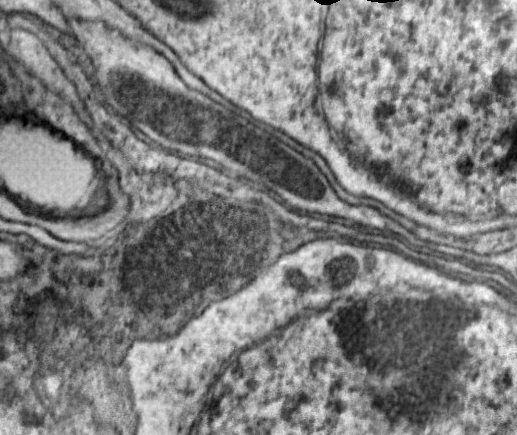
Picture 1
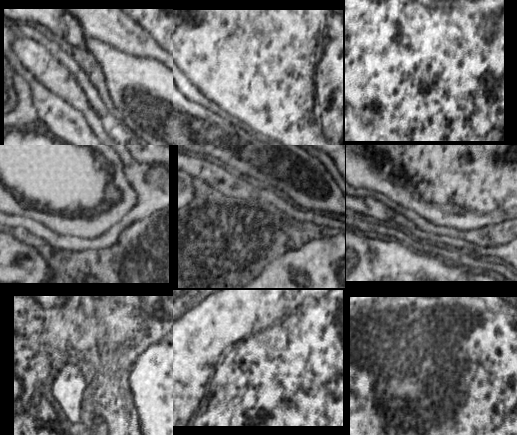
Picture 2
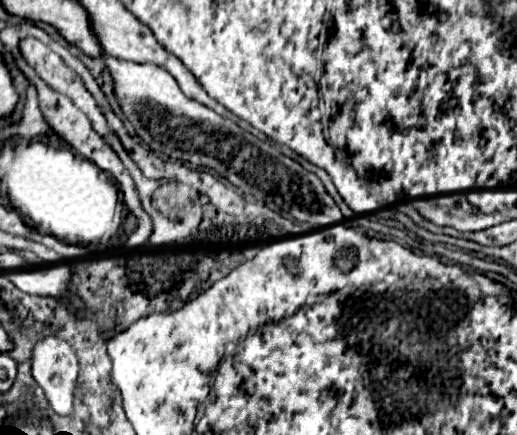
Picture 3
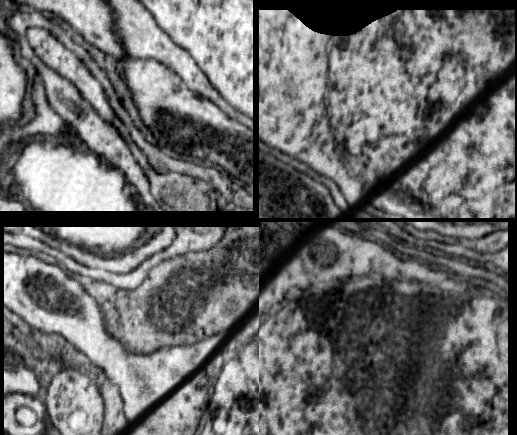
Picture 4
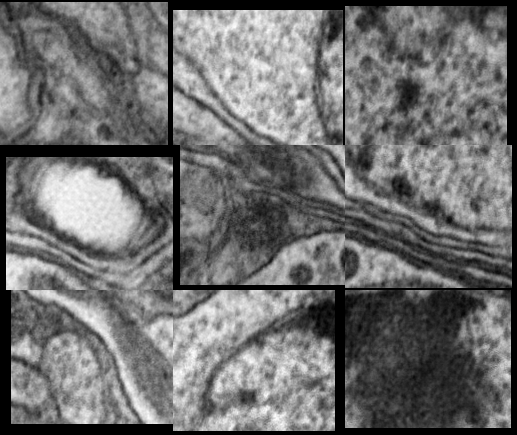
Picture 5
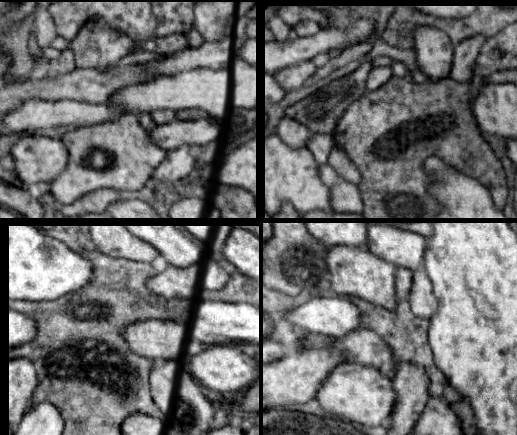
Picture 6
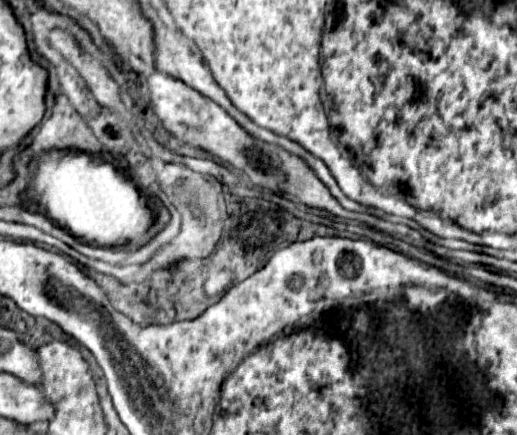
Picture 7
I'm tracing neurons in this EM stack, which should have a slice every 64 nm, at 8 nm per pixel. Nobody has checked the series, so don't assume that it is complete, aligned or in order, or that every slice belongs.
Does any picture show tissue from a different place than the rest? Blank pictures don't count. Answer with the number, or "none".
6

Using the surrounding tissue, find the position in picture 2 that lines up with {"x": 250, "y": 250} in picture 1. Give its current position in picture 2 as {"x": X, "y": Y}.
{"x": 255, "y": 248}

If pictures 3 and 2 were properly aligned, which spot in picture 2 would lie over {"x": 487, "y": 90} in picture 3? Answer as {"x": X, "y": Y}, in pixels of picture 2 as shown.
{"x": 473, "y": 75}

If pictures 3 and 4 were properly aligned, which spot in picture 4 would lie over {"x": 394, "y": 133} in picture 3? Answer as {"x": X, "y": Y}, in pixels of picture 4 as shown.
{"x": 403, "y": 144}

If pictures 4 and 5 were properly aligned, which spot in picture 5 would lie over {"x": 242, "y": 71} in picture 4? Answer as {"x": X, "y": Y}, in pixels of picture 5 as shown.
{"x": 238, "y": 78}

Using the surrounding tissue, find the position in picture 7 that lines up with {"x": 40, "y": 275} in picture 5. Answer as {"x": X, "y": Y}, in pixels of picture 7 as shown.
{"x": 34, "y": 264}

